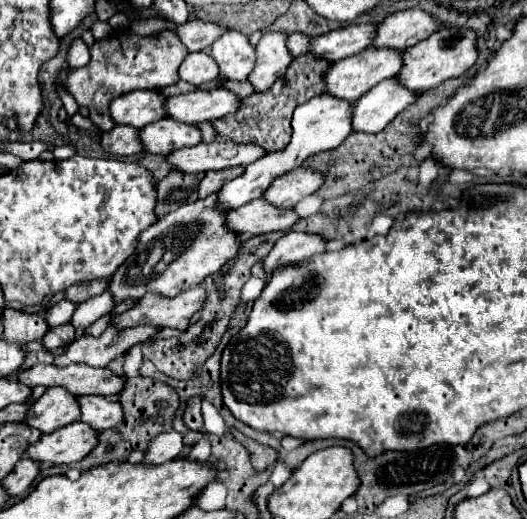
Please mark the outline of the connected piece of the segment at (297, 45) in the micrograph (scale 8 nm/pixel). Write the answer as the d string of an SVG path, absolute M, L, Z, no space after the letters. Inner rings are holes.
M295 32L295 36L289 36L289 38L287 38L287 50L289 50L289 54L291 54L293 58L305 54L309 40L311 40L309 36L299 36L297 32Z

